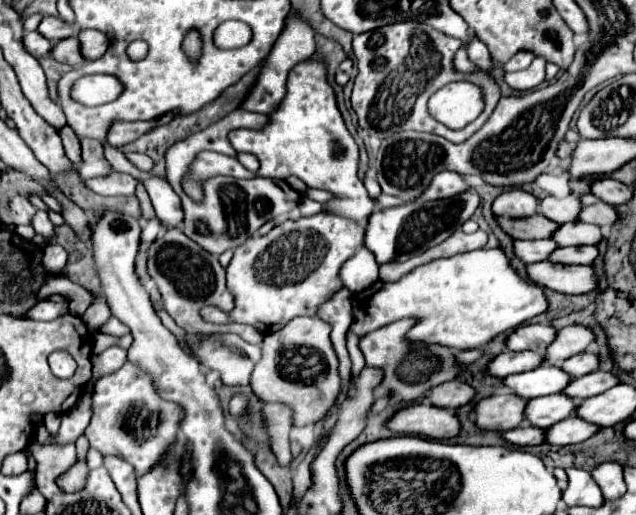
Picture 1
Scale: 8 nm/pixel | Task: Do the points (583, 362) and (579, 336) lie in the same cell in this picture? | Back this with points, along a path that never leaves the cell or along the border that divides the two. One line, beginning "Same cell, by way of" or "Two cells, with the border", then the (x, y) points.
Two cells, with the border (559, 366), (559, 364), (562, 364), (562, 361), (565, 361), (566, 359), (573, 357), (574, 355), (578, 355), (578, 353), (583, 353), (587, 351)

